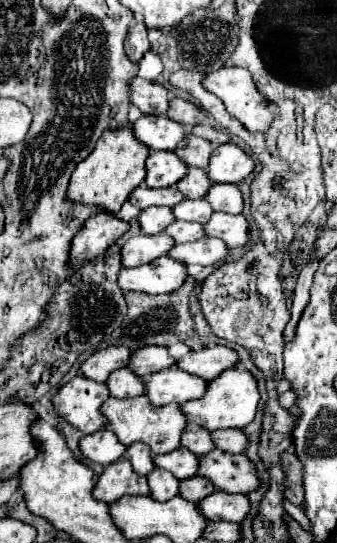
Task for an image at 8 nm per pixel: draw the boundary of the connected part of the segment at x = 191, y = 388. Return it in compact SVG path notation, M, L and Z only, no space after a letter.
M173 367L143 377L143 385L149 403L161 407L169 403L181 405L183 401L203 397L203 389L207 383L199 377L191 377L189 373Z

